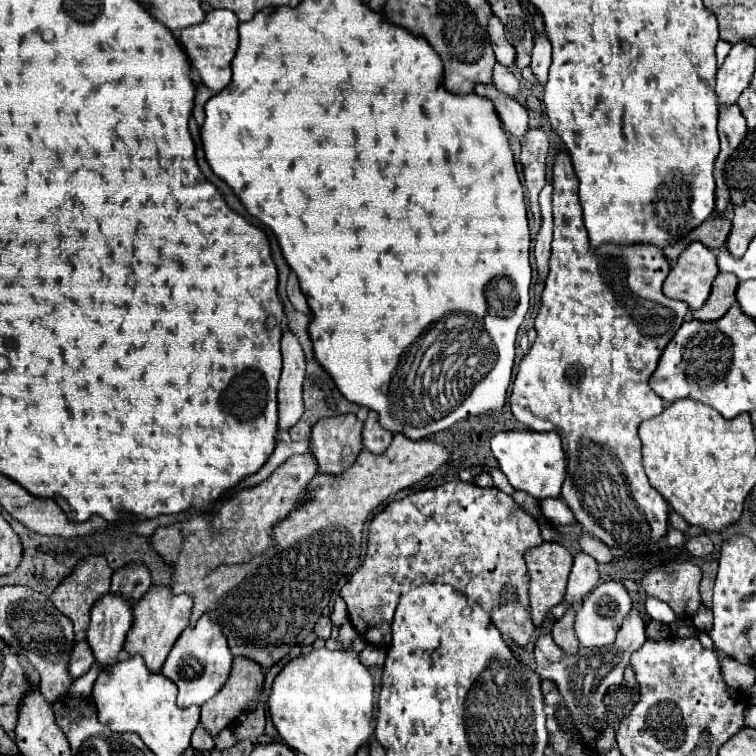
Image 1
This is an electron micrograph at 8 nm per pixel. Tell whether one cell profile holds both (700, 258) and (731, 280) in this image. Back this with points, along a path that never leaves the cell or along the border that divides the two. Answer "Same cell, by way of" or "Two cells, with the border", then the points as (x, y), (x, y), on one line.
Two cells, with the border (692, 310), (700, 309), (705, 304), (705, 301), (707, 301), (709, 295), (711, 294), (713, 281), (717, 278), (717, 275), (719, 275), (720, 272)

